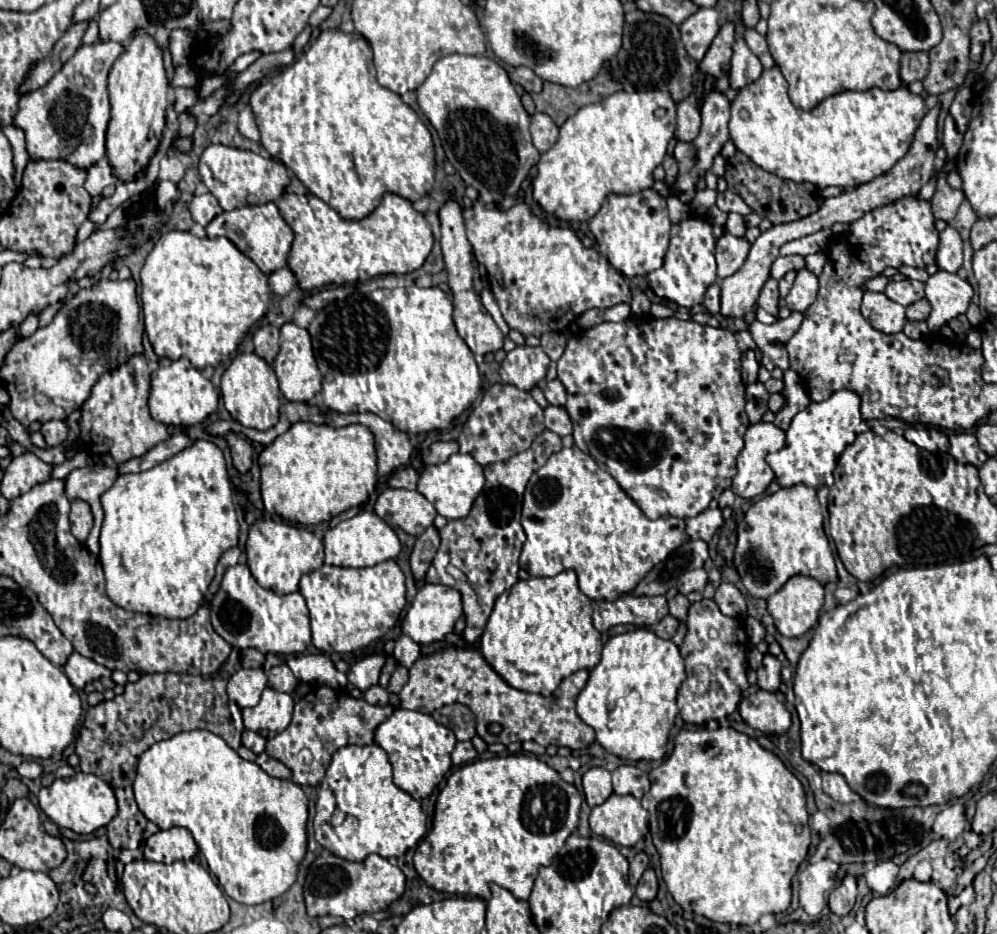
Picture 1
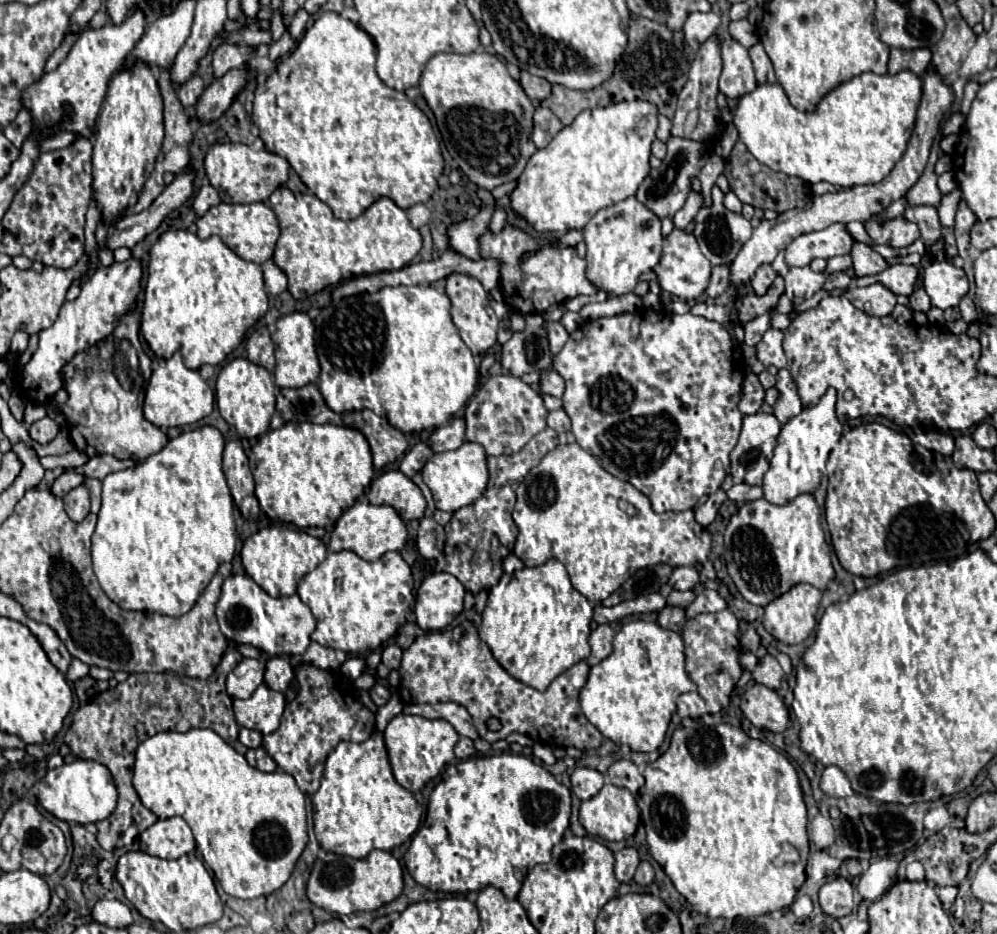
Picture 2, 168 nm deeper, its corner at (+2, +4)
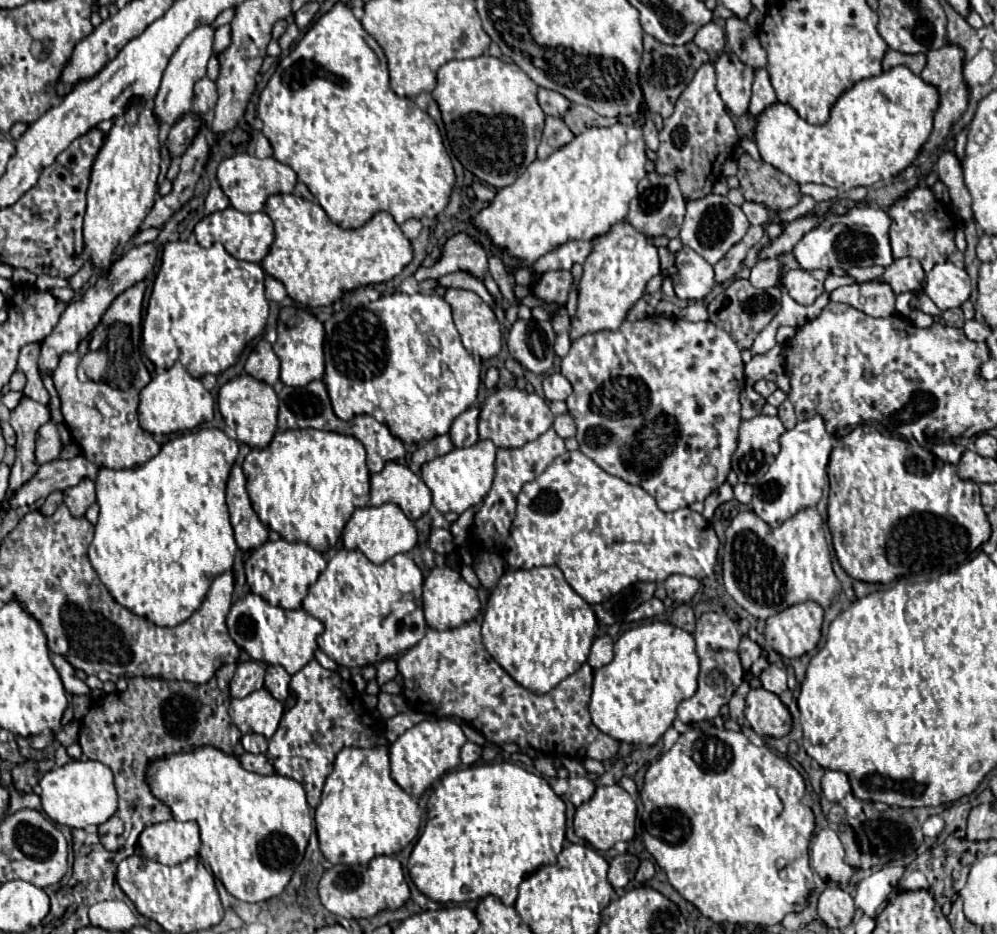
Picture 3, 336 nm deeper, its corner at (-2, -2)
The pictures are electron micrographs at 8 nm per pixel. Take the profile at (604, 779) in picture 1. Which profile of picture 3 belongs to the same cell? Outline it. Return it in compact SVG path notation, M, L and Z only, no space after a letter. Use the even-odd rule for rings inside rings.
M571 777L568 780L569 789L567 792L567 796L571 801L573 801L573 805L575 807L579 807L581 803L585 803L585 801L589 801L591 797L593 797L593 793L595 793L595 783L591 781L591 779L587 779L587 777Z

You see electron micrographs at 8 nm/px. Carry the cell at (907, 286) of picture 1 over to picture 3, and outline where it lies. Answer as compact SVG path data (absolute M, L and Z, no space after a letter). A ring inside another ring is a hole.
M903 257L903 259L895 259L893 265L889 265L885 269L883 279L899 295L899 293L905 293L905 291L919 291L923 275L925 275L925 271L923 271L923 267L917 259Z

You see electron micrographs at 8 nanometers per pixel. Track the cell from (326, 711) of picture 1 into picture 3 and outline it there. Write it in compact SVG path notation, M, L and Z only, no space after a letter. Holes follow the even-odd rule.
M311 659L291 677L291 689L295 691L297 703L283 715L277 733L269 739L267 759L279 775L297 779L303 785L311 807L317 807L319 803L325 779L333 769L333 759L339 749L347 745L361 748L388 746L386 739L378 736L377 729L371 725L367 711L345 695L341 683L343 679L337 673L323 669L315 659Z

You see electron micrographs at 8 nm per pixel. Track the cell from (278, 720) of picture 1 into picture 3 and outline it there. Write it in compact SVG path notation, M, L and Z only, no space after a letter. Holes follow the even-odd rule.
M267 689L253 691L245 699L231 699L231 721L241 733L259 733L269 739L283 717L283 703Z

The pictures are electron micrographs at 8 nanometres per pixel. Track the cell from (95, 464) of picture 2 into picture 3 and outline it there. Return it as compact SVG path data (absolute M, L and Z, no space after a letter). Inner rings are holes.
M83 455L75 459L55 459L51 463L45 463L39 467L39 473L25 483L9 501L9 509L21 507L21 505L31 505L37 499L45 499L53 491L65 491L69 487L79 485L83 479L95 481L99 467L91 461L87 461Z

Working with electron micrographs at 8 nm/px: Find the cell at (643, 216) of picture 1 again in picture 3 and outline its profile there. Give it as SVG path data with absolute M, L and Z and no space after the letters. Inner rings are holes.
M627 219L615 223L607 233L595 237L591 245L593 251L583 263L585 271L579 281L579 303L577 317L571 321L571 339L603 329L617 329L633 303L643 297L647 281L659 273L657 247L647 235L635 231Z

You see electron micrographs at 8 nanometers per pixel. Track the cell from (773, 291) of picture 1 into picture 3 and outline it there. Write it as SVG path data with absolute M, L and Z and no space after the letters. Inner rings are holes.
M765 259L757 261L751 269L751 285L757 289L767 289L777 285L779 281L779 261L777 259Z

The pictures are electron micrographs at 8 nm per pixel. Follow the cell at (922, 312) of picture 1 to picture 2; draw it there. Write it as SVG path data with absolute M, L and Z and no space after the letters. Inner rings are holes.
M923 287L915 289L915 291L909 295L909 301L911 301L911 307L913 307L915 311L923 311L923 313L927 313L927 311L931 309L931 299L929 299L929 295L925 293Z

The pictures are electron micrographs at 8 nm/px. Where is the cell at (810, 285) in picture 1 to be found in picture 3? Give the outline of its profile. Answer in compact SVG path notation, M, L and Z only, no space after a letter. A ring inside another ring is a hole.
M803 269L789 271L785 277L785 287L789 295L801 305L811 305L825 291L823 283L817 281L809 271L803 271Z

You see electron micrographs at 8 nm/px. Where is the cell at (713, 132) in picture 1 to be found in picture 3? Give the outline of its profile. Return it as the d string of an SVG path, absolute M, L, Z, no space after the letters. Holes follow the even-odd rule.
M647 173L645 179L639 181L639 195L631 201L629 213L627 213L627 221L631 221L631 225L651 237L659 237L659 235L667 235L667 237L677 237L683 217L685 217L685 199L683 193L679 191L679 183L675 179L675 175L659 175L659 173Z

